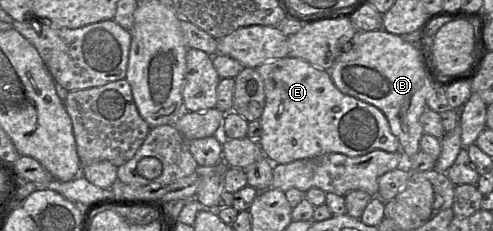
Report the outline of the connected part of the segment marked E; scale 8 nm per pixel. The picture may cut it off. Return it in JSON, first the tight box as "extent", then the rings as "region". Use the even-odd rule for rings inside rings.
{"extent":[256,56,401,164],"region":[[[290,56],[268,61],[256,69],[263,80],[265,92],[258,143],[272,164],[288,164],[326,153],[357,157],[374,150],[401,150],[384,113],[369,103],[342,93],[328,70]]]}

